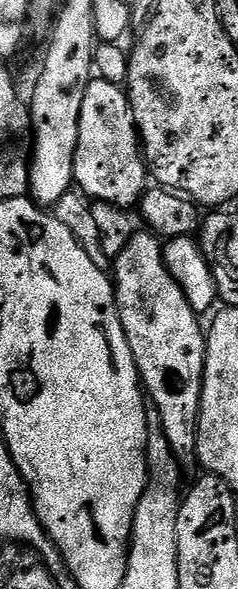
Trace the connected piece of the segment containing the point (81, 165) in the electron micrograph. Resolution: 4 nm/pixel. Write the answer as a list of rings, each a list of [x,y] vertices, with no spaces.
[[[94,79],[86,87],[72,175],[79,192],[93,202],[105,201],[111,205],[132,207],[143,197],[150,174],[142,152],[140,134],[136,132],[136,120],[128,103],[128,94],[121,86]]]

